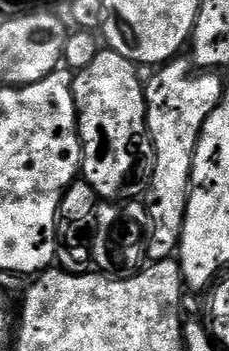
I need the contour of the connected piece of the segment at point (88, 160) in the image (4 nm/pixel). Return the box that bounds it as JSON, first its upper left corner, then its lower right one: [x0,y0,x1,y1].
[74,49,154,201]

